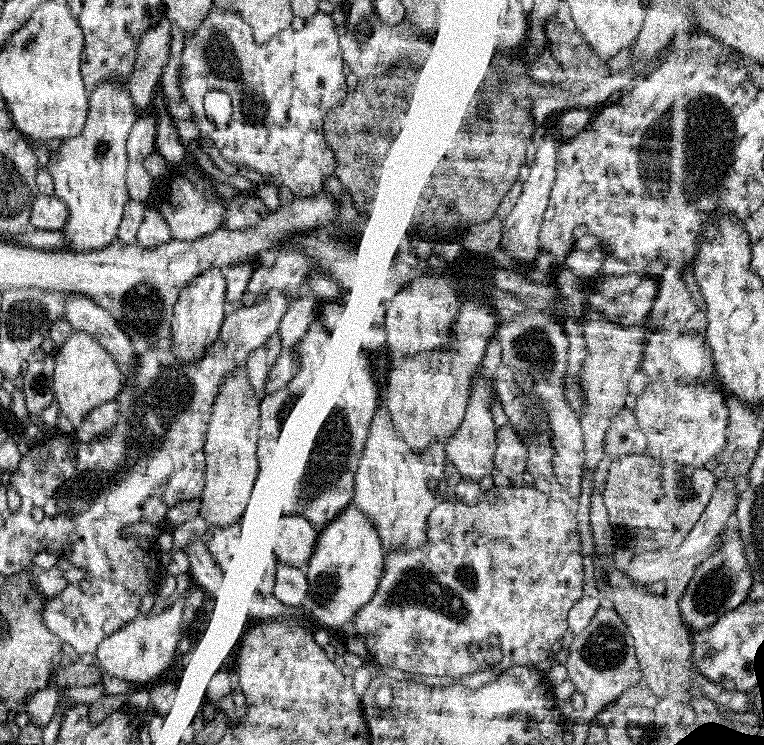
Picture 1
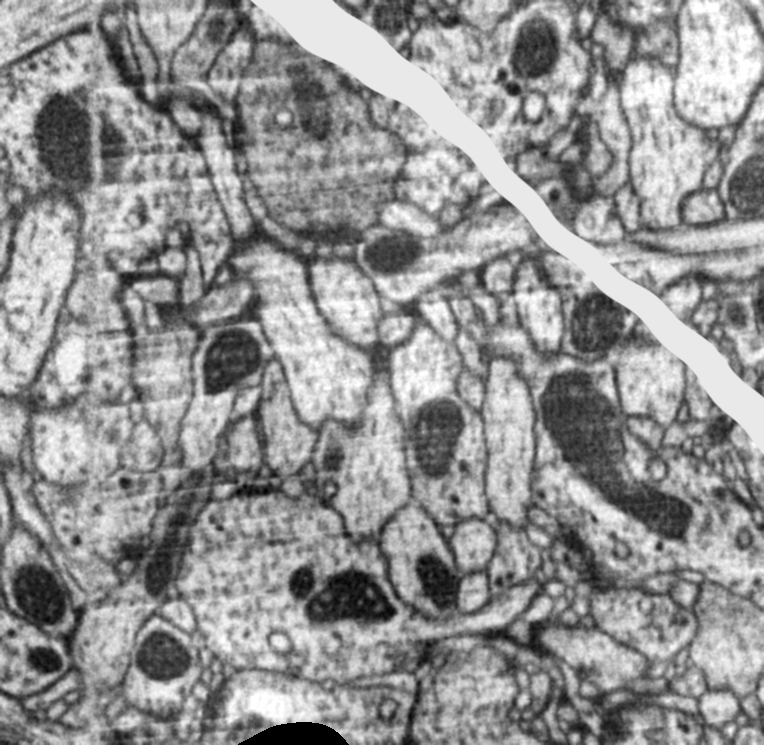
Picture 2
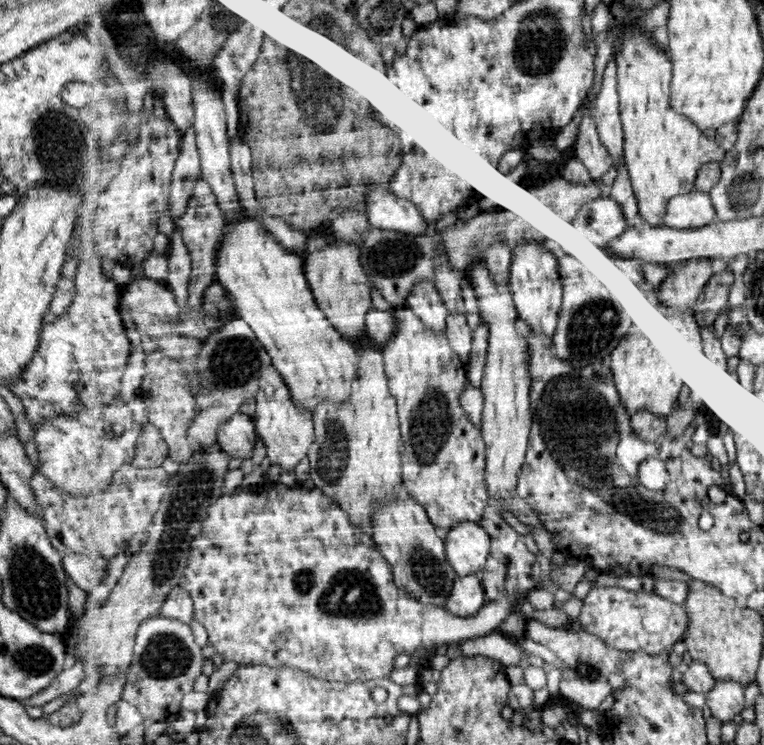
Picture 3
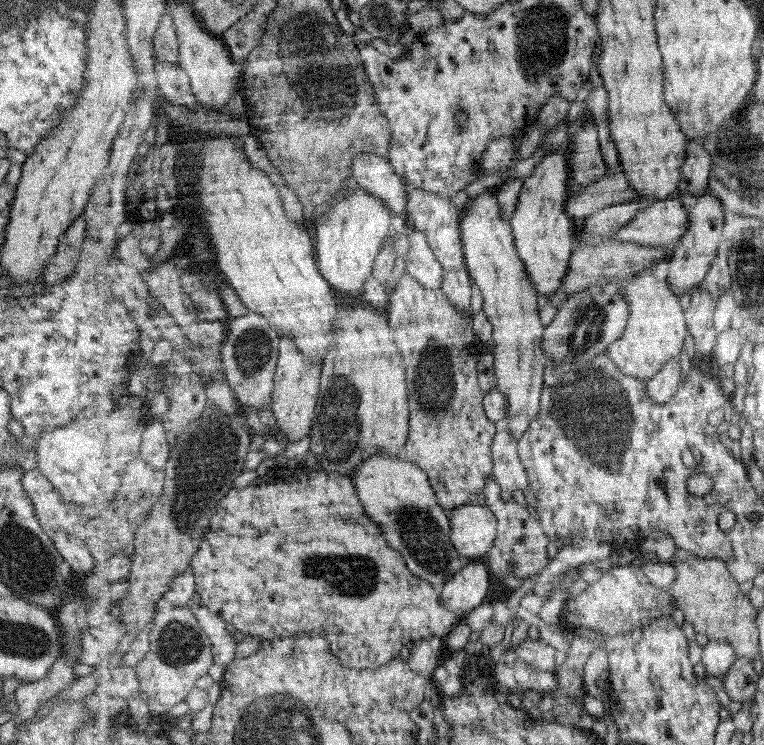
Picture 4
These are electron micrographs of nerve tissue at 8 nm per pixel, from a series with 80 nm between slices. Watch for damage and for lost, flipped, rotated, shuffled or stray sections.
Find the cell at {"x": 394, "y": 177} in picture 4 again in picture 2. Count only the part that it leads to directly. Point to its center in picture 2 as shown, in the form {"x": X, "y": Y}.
{"x": 407, "y": 217}

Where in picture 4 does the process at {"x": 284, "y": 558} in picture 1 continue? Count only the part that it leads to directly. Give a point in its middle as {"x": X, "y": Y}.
{"x": 474, "y": 528}

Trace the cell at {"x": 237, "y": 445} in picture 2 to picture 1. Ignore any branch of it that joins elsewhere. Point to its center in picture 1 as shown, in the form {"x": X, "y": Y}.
{"x": 508, "y": 459}

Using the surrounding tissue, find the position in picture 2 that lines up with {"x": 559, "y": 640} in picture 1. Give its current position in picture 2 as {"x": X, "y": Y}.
{"x": 208, "y": 646}

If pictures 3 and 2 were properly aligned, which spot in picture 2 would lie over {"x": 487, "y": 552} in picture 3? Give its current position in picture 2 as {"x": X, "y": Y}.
{"x": 490, "y": 548}

